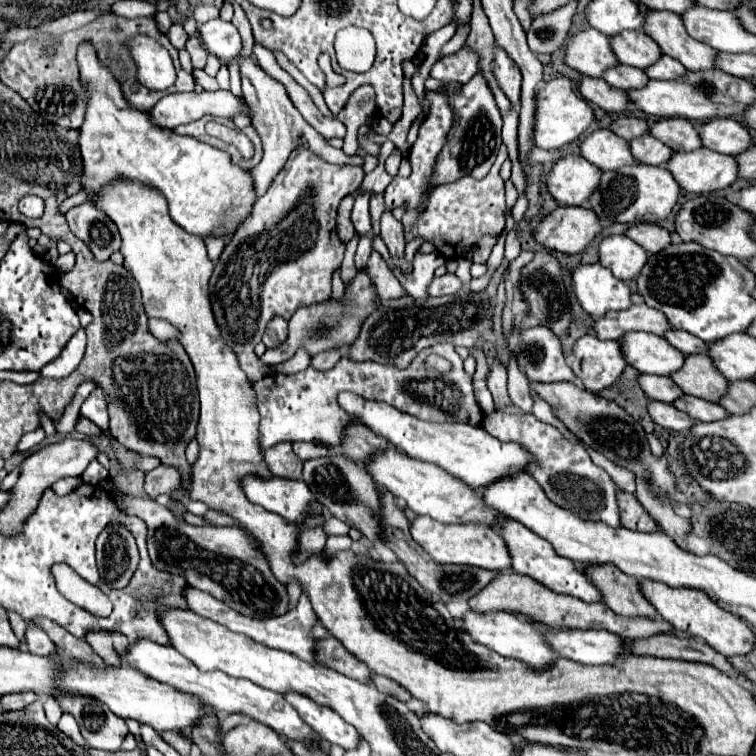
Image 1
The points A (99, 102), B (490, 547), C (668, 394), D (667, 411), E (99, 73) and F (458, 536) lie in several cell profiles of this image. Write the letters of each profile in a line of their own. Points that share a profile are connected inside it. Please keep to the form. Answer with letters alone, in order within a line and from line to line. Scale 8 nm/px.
A E
B F
C
D

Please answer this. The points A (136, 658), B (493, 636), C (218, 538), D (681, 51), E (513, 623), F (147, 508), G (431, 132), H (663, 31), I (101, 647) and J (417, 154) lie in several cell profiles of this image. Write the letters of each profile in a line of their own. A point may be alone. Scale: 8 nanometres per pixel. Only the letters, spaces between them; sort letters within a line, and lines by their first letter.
A
B E
C F
D H
G J
I

